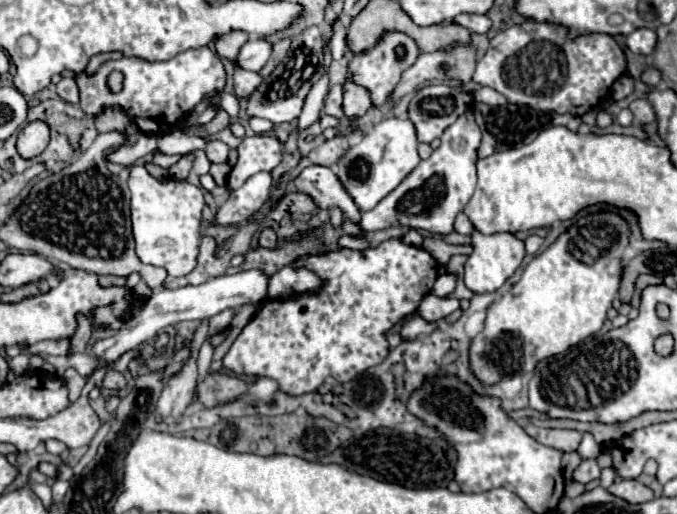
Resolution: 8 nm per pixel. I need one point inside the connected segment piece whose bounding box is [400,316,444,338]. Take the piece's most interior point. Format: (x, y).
(415, 327)

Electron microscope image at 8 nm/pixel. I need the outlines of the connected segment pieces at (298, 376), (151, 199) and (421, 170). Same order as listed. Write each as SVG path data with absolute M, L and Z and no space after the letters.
M394 238L394 240L386 240L382 242L380 246L376 248L368 248L368 250L334 250L334 252L328 252L324 256L308 256L308 258L300 258L298 262L294 262L292 266L306 266L310 268L314 274L318 274L322 280L324 280L324 286L322 286L322 292L320 294L302 294L302 296L296 296L296 298L282 298L282 300L268 300L262 310L246 324L246 328L242 330L242 334L236 338L236 342L232 344L230 352L224 356L224 368L236 372L238 376L246 374L246 376L268 376L268 378L274 378L278 384L280 384L280 390L290 394L290 396L300 396L300 394L306 394L306 392L314 392L320 384L324 384L324 380L328 376L334 376L338 382L348 382L352 378L356 378L358 374L362 374L364 370L376 366L378 362L382 362L382 358L386 358L388 354L388 342L386 342L386 332L402 318L410 316L420 300L432 290L436 278L438 278L438 264L436 260L422 248L416 248L416 246L408 246L404 244L400 238Z
M132 166L128 176L128 188L132 192L130 212L132 230L136 240L136 254L144 264L162 266L170 276L184 276L194 270L198 246L200 246L200 222L204 208L204 194L198 186L184 180L164 178L158 180L148 174L144 166Z
M468 108L454 124L450 124L440 136L442 144L432 152L428 160L422 160L378 206L362 214L362 230L384 230L390 226L422 228L430 234L450 234L454 230L454 218L462 212L466 202L474 194L476 186L476 150L480 146L480 128L474 120L474 110Z

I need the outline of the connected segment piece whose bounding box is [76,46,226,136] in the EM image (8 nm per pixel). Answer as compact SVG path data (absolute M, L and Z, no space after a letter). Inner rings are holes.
M202 46L202 48L190 48L186 52L180 52L178 56L166 62L146 62L140 58L110 60L102 64L94 76L88 76L86 72L82 72L82 74L76 74L76 78L82 94L80 108L86 110L86 114L96 116L106 106L120 106L138 124L142 132L162 136L178 128L182 118L186 118L190 110L198 102L202 102L208 92L222 90L226 82L226 72L218 54ZM114 70L120 70L124 74L122 90L116 94L110 92L108 88L108 76Z

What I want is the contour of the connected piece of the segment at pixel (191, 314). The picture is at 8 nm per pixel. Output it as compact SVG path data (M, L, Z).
M240 270L236 274L224 274L218 278L210 278L208 282L200 286L184 286L176 290L160 288L152 294L150 300L146 300L144 310L138 316L130 318L126 326L116 330L112 336L94 342L92 356L98 360L98 368L102 368L106 364L116 362L122 354L138 348L142 342L154 338L162 328L170 324L176 324L182 320L206 320L226 308L240 308L244 304L256 304L268 294L268 282L270 282L270 276L262 270Z

